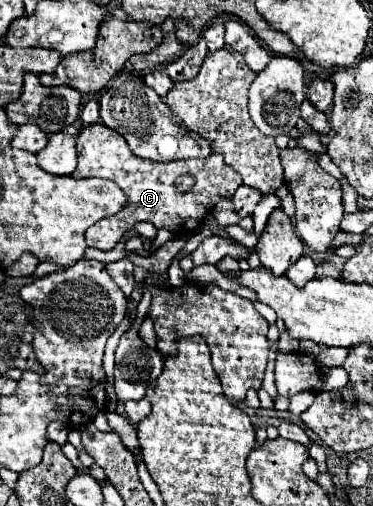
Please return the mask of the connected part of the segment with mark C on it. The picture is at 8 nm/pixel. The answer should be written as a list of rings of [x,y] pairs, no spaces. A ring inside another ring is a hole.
[[[101,123],[91,125],[79,133],[77,169],[73,175],[79,179],[85,177],[111,179],[119,187],[123,187],[129,197],[127,209],[119,211],[113,217],[105,217],[87,229],[85,233],[87,245],[101,251],[111,251],[121,241],[121,237],[139,221],[149,221],[157,229],[167,229],[173,235],[187,235],[197,229],[197,225],[209,215],[209,211],[217,205],[219,199],[231,199],[235,189],[243,183],[239,173],[225,165],[223,157],[215,153],[209,155],[207,159],[187,159],[171,163],[157,163],[135,157],[127,147],[125,139]],[[183,173],[191,173],[195,177],[195,187],[189,193],[181,195],[175,191],[173,181]]]

